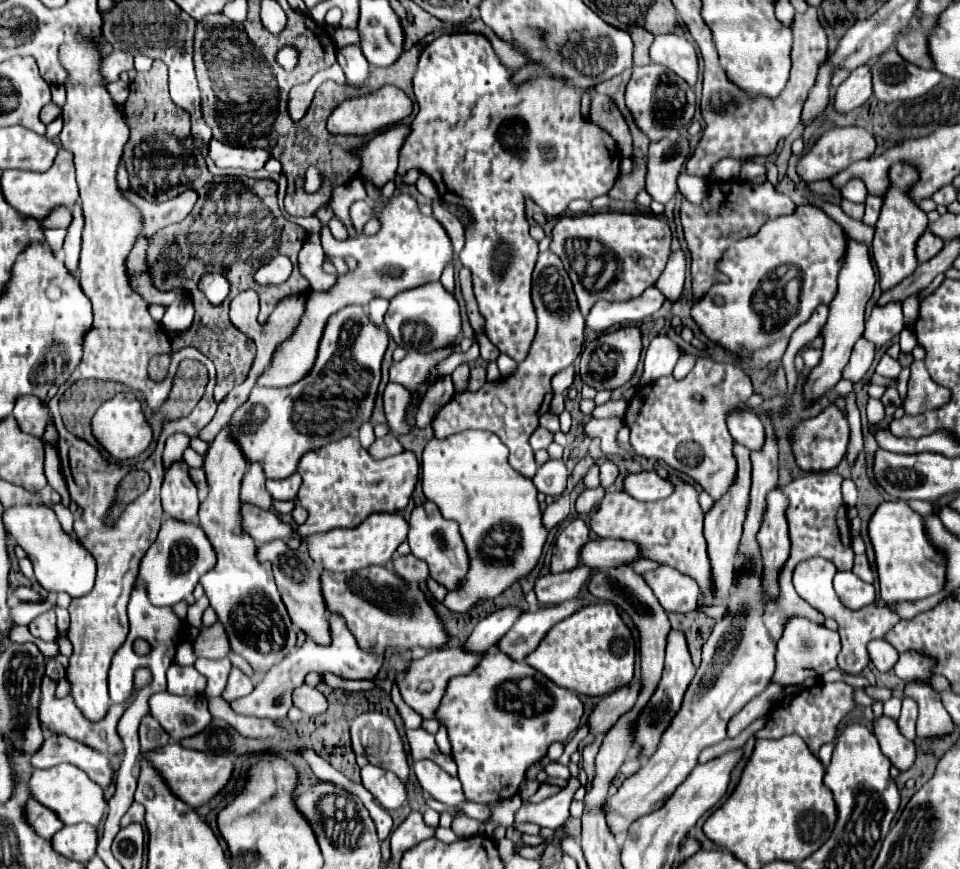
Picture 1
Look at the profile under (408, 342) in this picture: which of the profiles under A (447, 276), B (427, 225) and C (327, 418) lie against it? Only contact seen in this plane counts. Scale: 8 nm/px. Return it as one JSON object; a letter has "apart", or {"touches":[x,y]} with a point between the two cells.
{"A":{"touches":[445,288]},"B":{"touches":[413,288]},"C":{"touches":[387,331]}}

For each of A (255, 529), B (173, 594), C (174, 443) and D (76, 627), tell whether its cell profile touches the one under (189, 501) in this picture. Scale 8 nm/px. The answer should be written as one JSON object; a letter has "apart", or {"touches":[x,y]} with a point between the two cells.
{"A":"apart","B":{"touches":[180,520]},"C":{"touches":[172,461]},"D":{"touches":[159,493]}}

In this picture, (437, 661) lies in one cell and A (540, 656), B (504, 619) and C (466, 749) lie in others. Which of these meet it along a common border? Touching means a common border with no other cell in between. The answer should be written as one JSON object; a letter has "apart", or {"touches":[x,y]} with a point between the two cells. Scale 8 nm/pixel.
{"A":"apart","B":{"touches":[473,649]},"C":{"touches":[457,676]}}

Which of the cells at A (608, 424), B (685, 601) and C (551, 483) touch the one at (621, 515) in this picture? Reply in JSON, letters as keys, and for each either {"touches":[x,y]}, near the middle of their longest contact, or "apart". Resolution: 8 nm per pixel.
{"A":"apart","B":{"touches":[683,573]},"C":"apart"}

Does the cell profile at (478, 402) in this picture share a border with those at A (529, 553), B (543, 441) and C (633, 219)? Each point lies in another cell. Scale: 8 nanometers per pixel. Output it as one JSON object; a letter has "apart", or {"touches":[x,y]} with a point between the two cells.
{"A":{"touches":[498,438]},"B":{"touches":[530,437]},"C":{"touches":[561,261]}}

